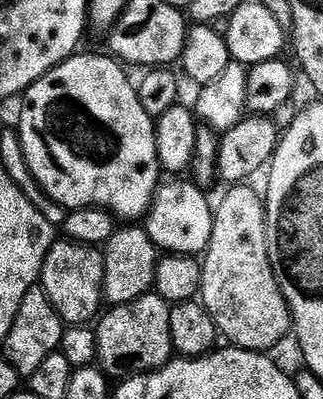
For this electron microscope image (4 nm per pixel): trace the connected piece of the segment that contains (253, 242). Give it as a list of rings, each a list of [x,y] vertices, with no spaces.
[[[235,184],[214,207],[215,223],[213,236],[207,245],[206,254],[202,255],[203,285],[201,301],[203,307],[213,316],[219,326],[219,333],[227,338],[232,347],[240,350],[258,350],[271,352],[271,349],[290,335],[293,330],[291,309],[275,279],[271,261],[267,255],[267,212],[264,199],[254,194],[247,184]]]

